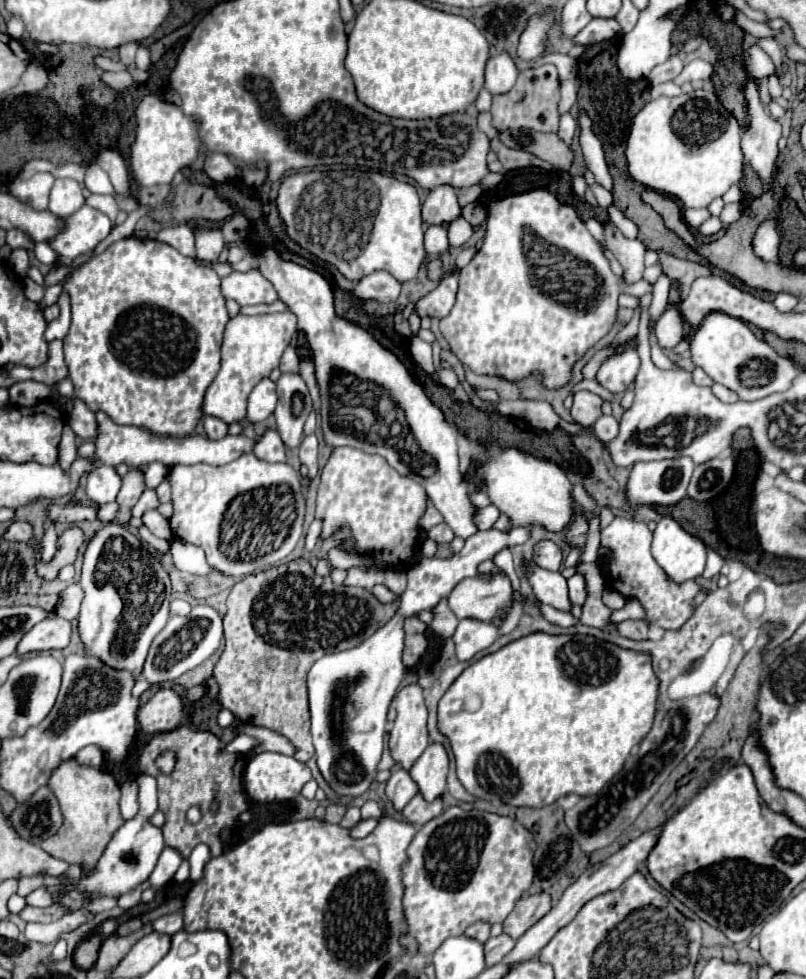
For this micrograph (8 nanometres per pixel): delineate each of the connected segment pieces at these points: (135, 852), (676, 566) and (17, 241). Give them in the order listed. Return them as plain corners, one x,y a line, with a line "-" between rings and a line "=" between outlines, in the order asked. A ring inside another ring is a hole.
141,772
137,776
137,786
139,786
139,812
135,818
125,820
125,824
113,834
113,840
109,840
105,852
101,854
101,860
97,860
89,872
83,874
83,878
77,884
77,892
89,900
93,898
119,898
137,886
141,886
153,872
161,850
165,848
163,844
163,832
161,828
151,824
151,816
157,812
157,786
155,778
=
663,516
653,532
653,558
665,570
669,580
683,584
703,574
707,548
701,540
687,534
679,522
=
12,229
6,231
6,243
14,250
15,248
24,247
29,251
33,251
33,243
20,230

